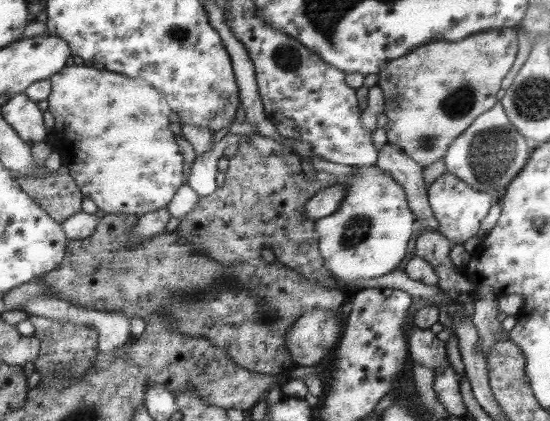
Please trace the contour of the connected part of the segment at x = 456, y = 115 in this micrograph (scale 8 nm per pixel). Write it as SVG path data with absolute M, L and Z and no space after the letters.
M514 28L484 31L460 41L440 41L418 47L403 58L388 62L377 75L376 85L382 90L383 114L387 117L386 130L388 145L402 151L414 163L425 168L443 159L448 147L484 111L496 103L496 93L500 91L500 81L512 67L516 55L516 33Z

